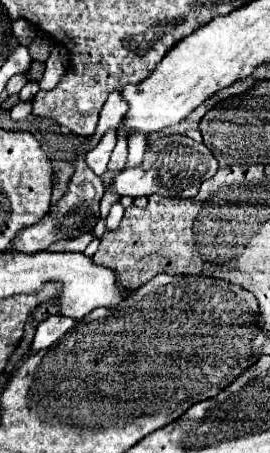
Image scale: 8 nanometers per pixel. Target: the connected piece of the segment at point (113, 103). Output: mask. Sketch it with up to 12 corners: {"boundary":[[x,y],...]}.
{"boundary":[[121,91],[105,102],[89,148],[110,129],[117,129],[127,102]]}

